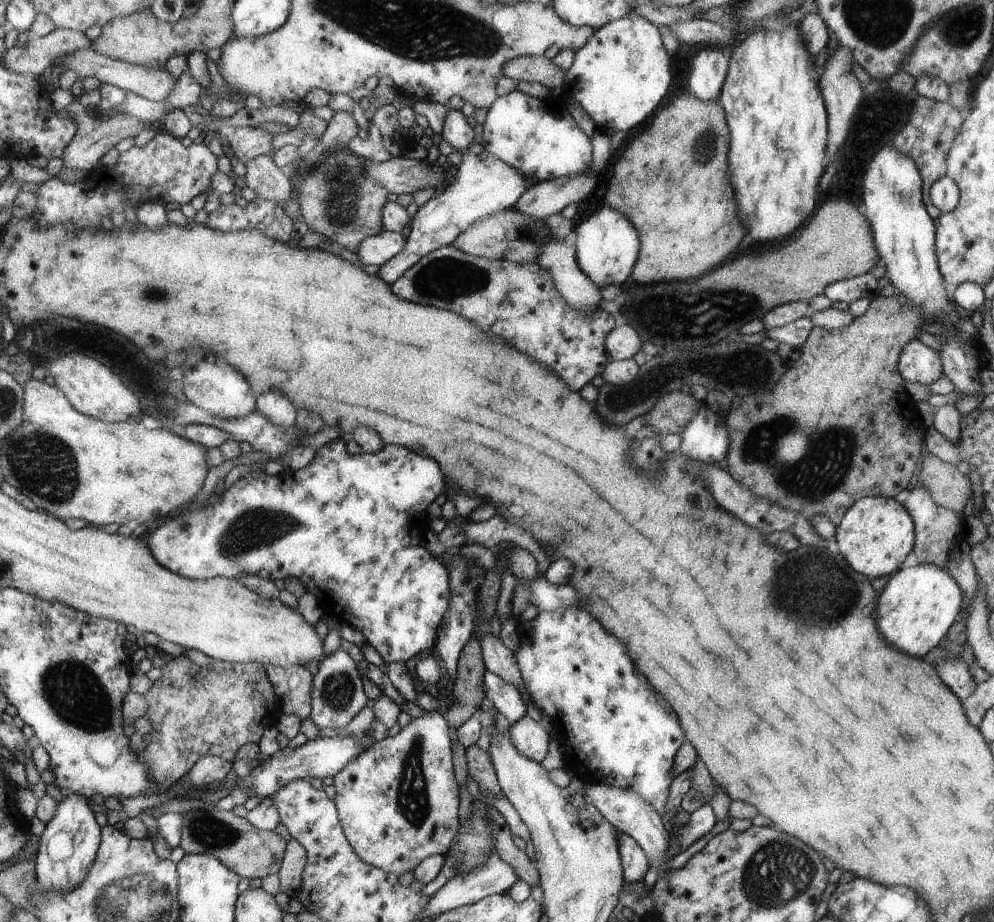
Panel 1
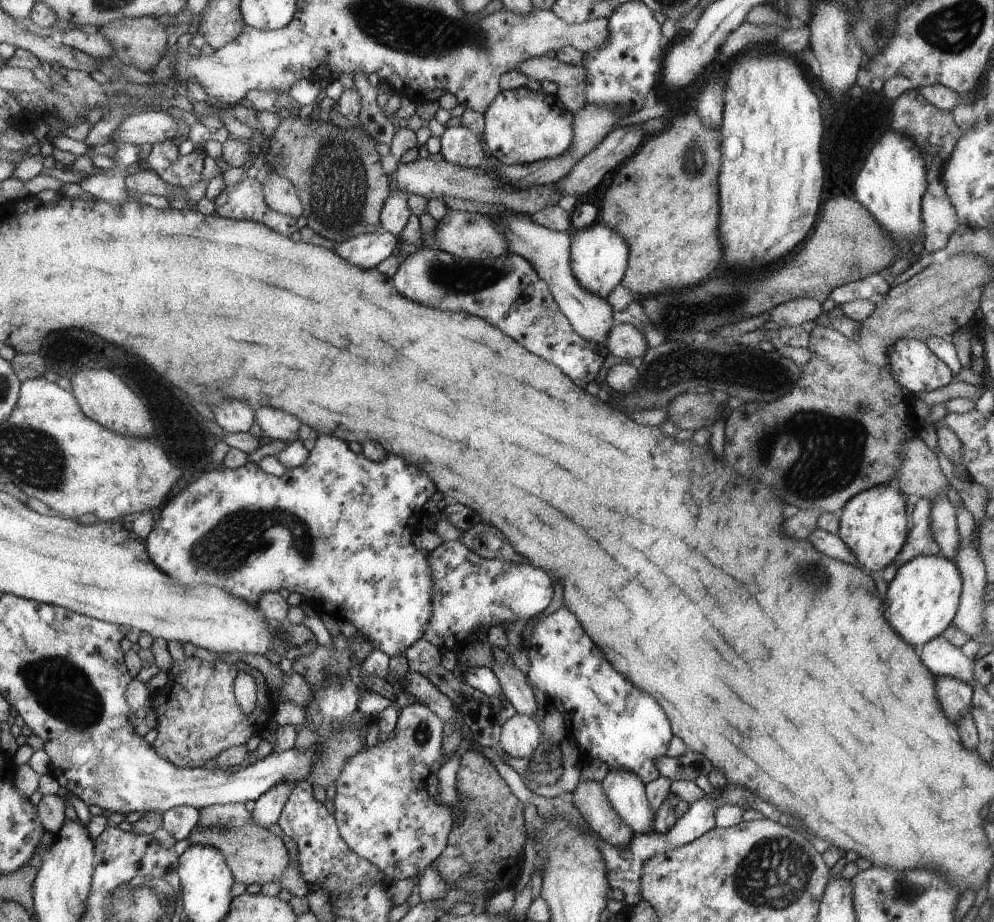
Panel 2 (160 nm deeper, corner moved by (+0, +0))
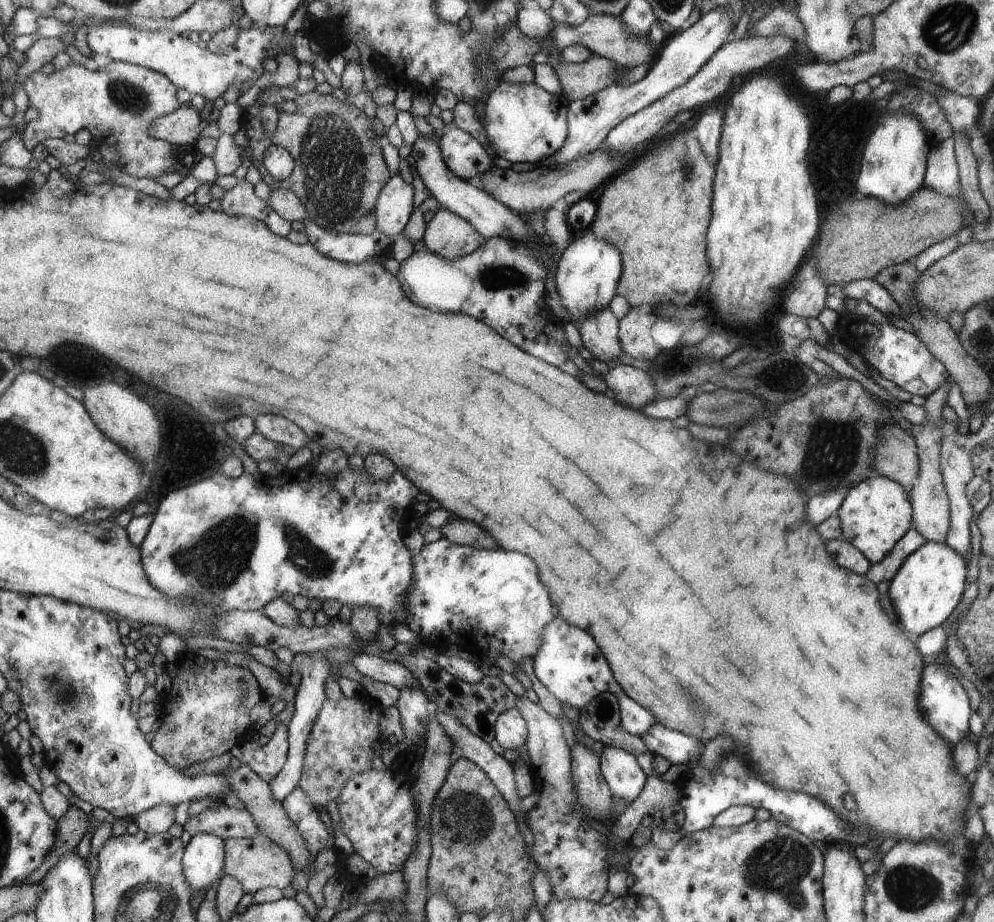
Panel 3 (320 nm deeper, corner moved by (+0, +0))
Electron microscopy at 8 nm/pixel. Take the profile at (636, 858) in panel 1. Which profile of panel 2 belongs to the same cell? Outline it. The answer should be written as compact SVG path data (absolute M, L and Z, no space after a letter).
M580 779L570 794L569 799L592 831L616 846L631 846L635 832L610 804L600 781Z

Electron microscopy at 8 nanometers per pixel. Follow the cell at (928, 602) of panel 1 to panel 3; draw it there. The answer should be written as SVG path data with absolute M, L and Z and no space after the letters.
M926 541L909 557L890 580L889 597L897 614L899 624L910 637L944 625L957 604L961 602L966 584L967 564L963 556L948 544Z

